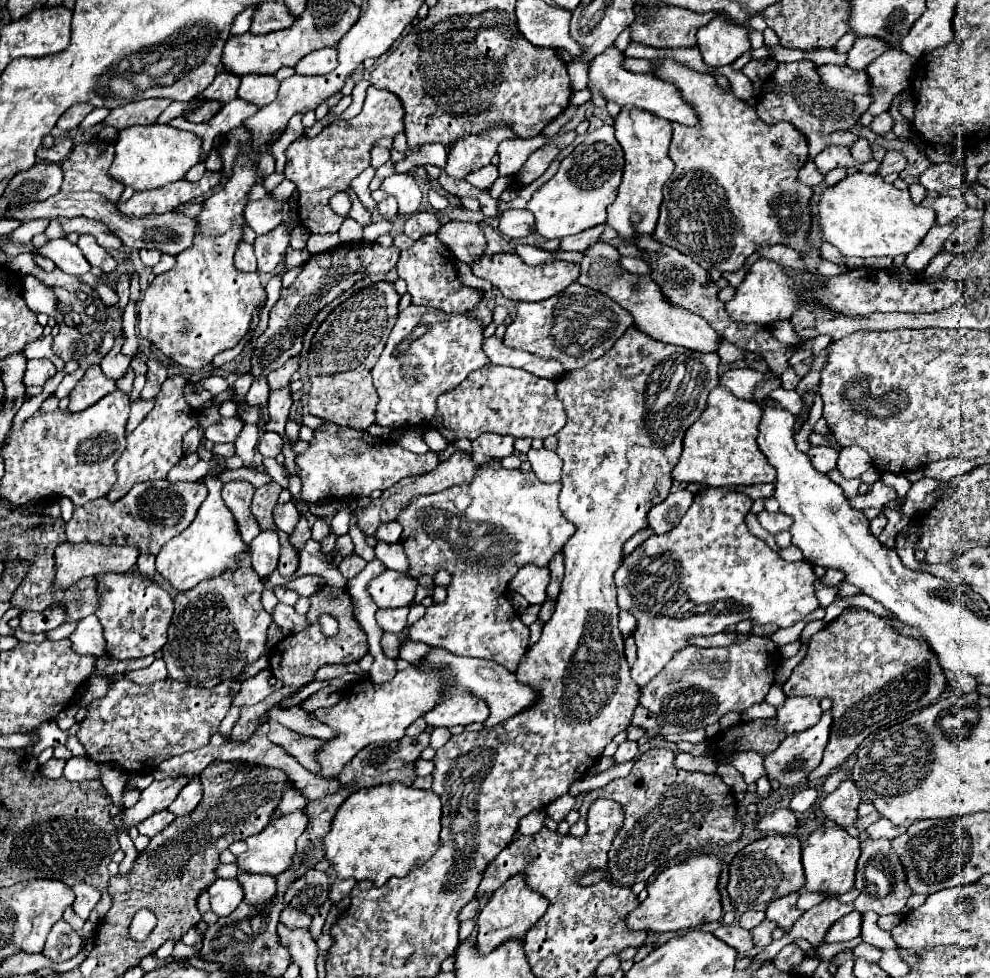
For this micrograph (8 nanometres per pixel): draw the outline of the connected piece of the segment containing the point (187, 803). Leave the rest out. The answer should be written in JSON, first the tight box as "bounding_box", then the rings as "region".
{"bounding_box":[169,779,203,817],"region":[[[195,779],[195,781],[187,783],[187,785],[181,789],[181,793],[177,795],[177,799],[171,803],[169,811],[171,811],[171,813],[175,813],[177,817],[179,817],[179,815],[189,815],[189,813],[199,805],[201,795],[203,795],[201,781],[199,781],[199,779]]]}

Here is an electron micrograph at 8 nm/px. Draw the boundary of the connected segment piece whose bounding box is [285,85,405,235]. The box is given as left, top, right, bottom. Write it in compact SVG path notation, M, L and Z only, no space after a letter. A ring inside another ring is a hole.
M369 85L363 111L353 121L335 121L317 137L313 139L299 137L289 145L289 149L285 151L287 155L285 177L293 181L295 187L299 189L297 215L301 219L301 225L305 225L311 233L321 233L321 235L337 233L345 217L333 213L333 209L329 207L329 199L339 191L347 193L351 199L351 209L347 217L355 219L361 225L371 223L371 213L361 205L349 183L371 165L371 149L379 139L395 137L397 133L403 131L403 115L405 111L397 95ZM325 217L329 217L329 221L325 221Z

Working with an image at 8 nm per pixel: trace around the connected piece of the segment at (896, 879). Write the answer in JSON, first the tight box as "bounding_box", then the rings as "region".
{"bounding_box":[853,839,911,915],"region":[[[867,839],[861,845],[861,857],[857,861],[855,887],[859,889],[859,897],[853,901],[857,911],[861,911],[861,913],[875,911],[879,915],[903,911],[903,907],[907,905],[907,899],[911,897],[911,889],[907,889],[907,877],[903,873],[903,865],[899,861],[899,855],[891,849],[889,839],[879,839],[879,841]]]}

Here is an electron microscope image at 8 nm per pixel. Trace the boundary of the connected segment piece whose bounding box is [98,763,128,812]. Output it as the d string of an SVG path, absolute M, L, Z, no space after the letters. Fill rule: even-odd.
M110 763L98 764L101 771L101 781L107 793L111 796L113 804L118 807L119 811L124 810L122 801L122 791L125 786L125 781L128 779L128 772L121 767Z

